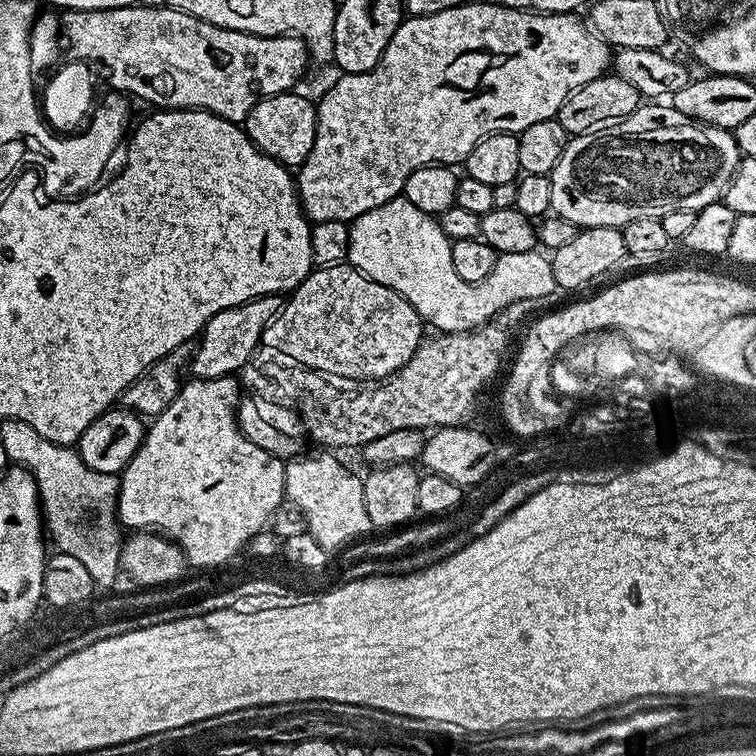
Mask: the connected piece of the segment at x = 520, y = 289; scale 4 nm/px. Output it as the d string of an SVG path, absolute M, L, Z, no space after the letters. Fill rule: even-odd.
M403 194L390 202L382 202L382 206L374 206L374 210L366 210L366 214L348 224L348 230L347 263L374 282L406 298L406 302L410 302L410 306L414 306L414 310L420 315L421 321L428 326L433 324L436 327L433 329L440 334L470 332L473 328L481 328L487 320L493 320L499 312L506 310L506 306L514 302L522 302L526 298L551 297L557 291L552 261L540 250L522 254L499 253L494 262L494 270L490 270L490 275L482 278L482 282L462 282L462 278L458 278L454 271L454 262L450 262L452 240L443 232L439 219L418 210L418 206L413 206Z

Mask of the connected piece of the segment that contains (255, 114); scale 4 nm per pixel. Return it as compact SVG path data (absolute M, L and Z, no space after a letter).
M299 91L283 92L262 98L250 110L242 125L244 133L254 142L260 152L284 164L289 170L299 169L306 162L310 150L314 150L316 138L316 104L306 97L299 96Z

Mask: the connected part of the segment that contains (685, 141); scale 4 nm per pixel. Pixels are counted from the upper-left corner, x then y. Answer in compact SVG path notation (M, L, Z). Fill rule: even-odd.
M644 102L624 120L569 139L551 175L552 212L566 218L566 222L574 222L580 230L623 230L634 218L661 220L674 210L698 213L723 197L741 159L740 147L729 129L698 124L664 102Z

